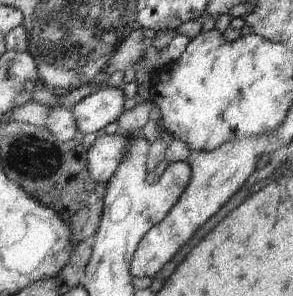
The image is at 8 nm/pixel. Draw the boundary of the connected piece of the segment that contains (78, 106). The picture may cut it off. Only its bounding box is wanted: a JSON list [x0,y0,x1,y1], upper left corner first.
[71,88,130,133]

